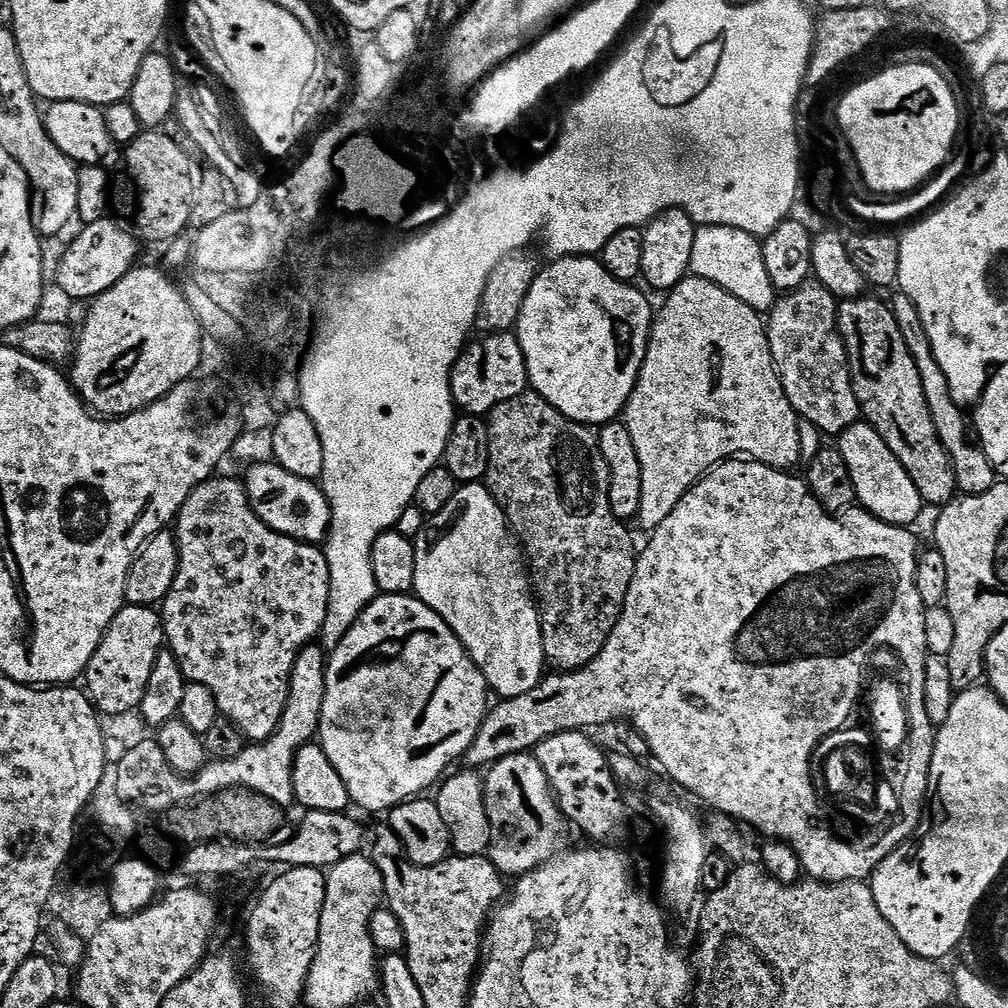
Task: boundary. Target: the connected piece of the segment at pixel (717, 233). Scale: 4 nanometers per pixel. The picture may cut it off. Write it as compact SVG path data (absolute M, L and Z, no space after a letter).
M701 225L697 227L694 238L691 275L714 282L756 312L766 314L775 304L776 290L772 287L771 278L766 270L761 245L757 237L739 232L737 228Z

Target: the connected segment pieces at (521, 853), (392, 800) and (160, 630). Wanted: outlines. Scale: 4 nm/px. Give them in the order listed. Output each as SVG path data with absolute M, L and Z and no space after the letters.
M519 752L497 760L483 773L482 779L486 818L492 835L486 855L497 872L508 878L519 878L541 868L547 860L569 851L573 825L561 814L535 755Z
M412 594L377 595L374 600L366 605L364 612L350 626L349 632L342 638L338 646L330 652L327 662L328 668L324 672L326 674L326 698L322 702L318 743L326 754L326 758L330 758L330 766L334 766L334 770L338 770L338 778L342 778L342 782L346 784L349 801L355 807L357 804L358 807L365 808L368 812L384 814L406 800L427 793L424 791L432 783L435 785L449 771L447 768L459 756L461 759L467 753L468 747L476 741L476 735L482 726L484 717L490 711L490 703L488 704L490 689L486 678L476 669L476 664L469 658L468 651L464 649L459 638L452 633L450 626L446 626L444 619L434 609L423 604L420 599Z
M128 604L110 622L94 658L90 658L86 695L104 716L124 715L140 707L155 659L165 647L164 621L155 607Z

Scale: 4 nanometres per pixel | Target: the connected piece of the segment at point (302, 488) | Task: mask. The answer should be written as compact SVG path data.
M273 461L249 465L244 485L257 518L276 533L308 544L323 543L328 535L329 502L323 489L313 480L298 478Z

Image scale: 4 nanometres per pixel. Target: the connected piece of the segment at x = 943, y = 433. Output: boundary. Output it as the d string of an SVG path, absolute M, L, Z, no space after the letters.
M897 291L896 297L890 300L890 307L894 318L897 319L898 329L905 338L913 356L914 365L921 375L922 389L925 390L926 406L930 410L930 418L933 419L937 436L945 447L946 454L952 460L954 474L956 475L956 487L965 496L977 496L986 494L998 482L996 468L986 458L984 449L974 443L970 435L970 424L964 421L965 409L960 408L954 402L950 394L950 382L946 382L946 374L942 374L942 366L938 366L938 358L934 358L934 350L930 346L930 338L926 334L926 326L922 326L922 318L918 314L918 306L914 306L912 299L904 292Z

